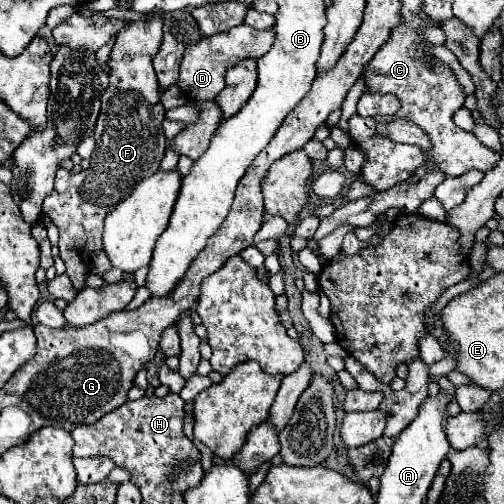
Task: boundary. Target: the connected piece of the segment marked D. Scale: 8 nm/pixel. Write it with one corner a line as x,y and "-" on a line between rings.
247,23
233,27
225,33
217,33
213,37
203,37
185,49
185,55
181,61
179,87
191,99
215,99
223,91
225,73
229,67
235,65
235,59
261,57
269,51
269,45
273,45
273,29
257,31
257,29
249,27

